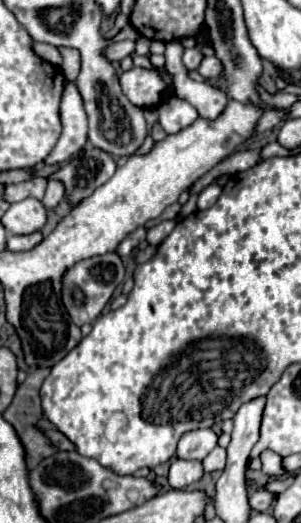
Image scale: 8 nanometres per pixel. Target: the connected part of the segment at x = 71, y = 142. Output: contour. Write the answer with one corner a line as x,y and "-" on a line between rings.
67,84
61,98
61,124
63,132
53,152
45,158
47,166
63,164
71,160
87,142
87,114
83,110
83,100
75,84

